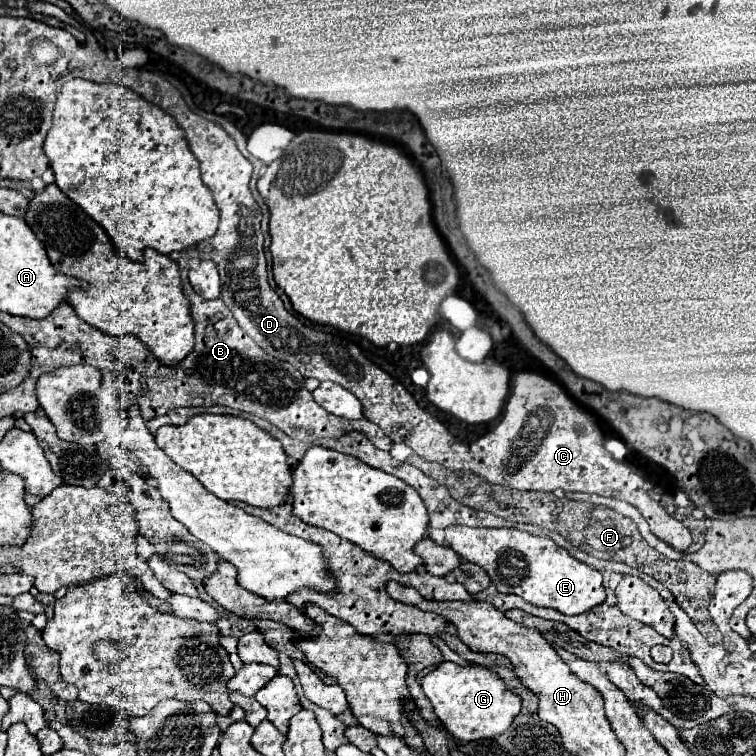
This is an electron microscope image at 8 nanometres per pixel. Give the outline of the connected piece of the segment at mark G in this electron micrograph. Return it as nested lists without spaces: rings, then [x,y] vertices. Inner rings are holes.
[[[443,662],[423,676],[421,688],[431,700],[433,710],[447,732],[463,742],[495,738],[503,734],[521,710],[521,698],[513,694],[501,678],[495,672],[475,664],[459,666],[453,662]]]

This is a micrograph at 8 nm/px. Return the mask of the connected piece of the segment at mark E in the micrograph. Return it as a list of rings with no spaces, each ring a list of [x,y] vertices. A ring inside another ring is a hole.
[[[449,526],[445,528],[445,544],[453,548],[463,560],[481,566],[491,576],[499,592],[521,596],[529,604],[575,616],[593,610],[607,598],[601,572],[575,560],[551,538],[533,536],[517,528]]]

